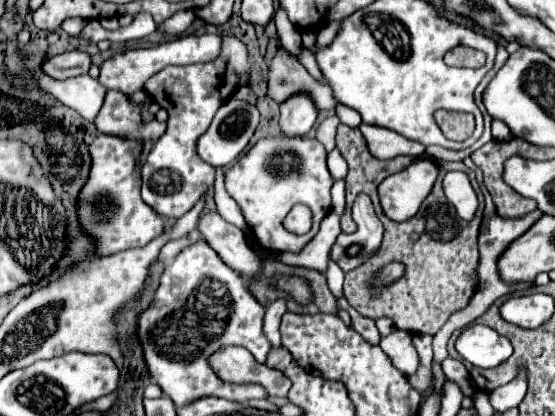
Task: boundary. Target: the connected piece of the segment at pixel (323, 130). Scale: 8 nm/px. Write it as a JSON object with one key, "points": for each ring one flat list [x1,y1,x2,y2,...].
{"points":[[333,115,333,117,327,117,327,119,317,127,317,139,325,145,327,151,335,149,335,131,337,131,337,125,339,125,339,117]]}

